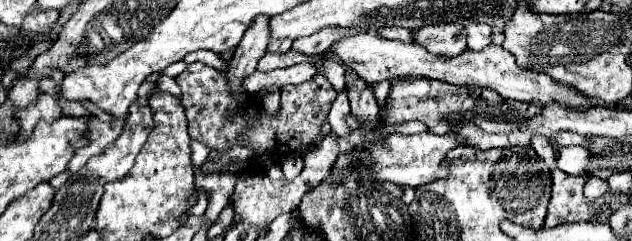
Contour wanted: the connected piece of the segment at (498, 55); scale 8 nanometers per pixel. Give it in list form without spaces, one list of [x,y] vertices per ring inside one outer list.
[[[357,33],[353,37],[345,37],[333,45],[333,53],[339,55],[339,59],[353,69],[361,79],[375,85],[379,81],[397,81],[407,77],[425,77],[425,79],[439,79],[455,87],[481,87],[481,89],[493,89],[505,99],[515,101],[527,101],[543,107],[545,103],[565,103],[569,107],[593,107],[597,101],[591,101],[583,95],[577,95],[565,85],[553,83],[549,75],[527,71],[517,67],[513,55],[505,51],[501,45],[487,45],[481,51],[463,51],[457,57],[447,55],[429,55],[427,51],[421,51],[417,43],[401,43],[401,41],[387,41],[381,39],[375,33]]]

